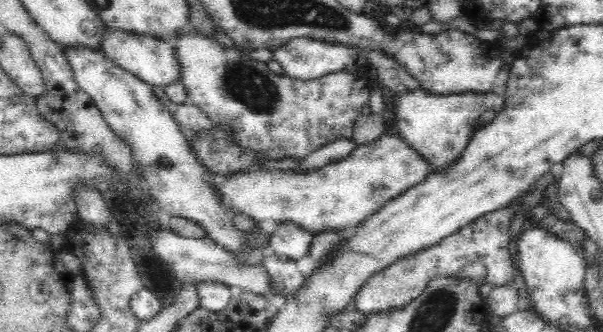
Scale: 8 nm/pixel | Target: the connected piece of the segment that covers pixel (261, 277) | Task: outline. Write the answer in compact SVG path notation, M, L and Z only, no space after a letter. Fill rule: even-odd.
M150 229L147 236L152 244L152 250L159 259L163 260L175 272L175 278L185 284L191 283L220 283L229 288L239 288L247 293L255 293L263 297L274 294L272 281L261 265L248 266L240 264L233 253L227 252L214 240L203 238L189 238L179 236L171 229Z

